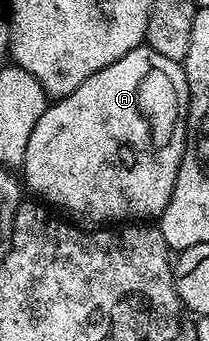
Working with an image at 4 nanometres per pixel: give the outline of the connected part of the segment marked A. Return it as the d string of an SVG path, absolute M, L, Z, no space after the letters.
M146 45L138 46L130 53L126 53L126 57L114 61L114 65L106 65L106 69L98 69L98 73L94 73L94 77L86 77L86 81L82 81L82 85L78 85L78 89L74 89L74 93L55 100L44 110L42 117L38 117L38 125L34 125L34 133L30 133L30 141L26 141L26 157L22 164L23 182L26 184L27 190L29 187L37 195L33 195L37 200L43 201L53 208L61 207L62 210L69 211L73 215L69 215L73 220L84 225L120 225L125 221L159 220L160 214L164 212L174 193L174 181L178 177L178 169L184 156L187 106L188 82L183 66L175 59L162 57L162 53L154 53L154 49L150 49Z

